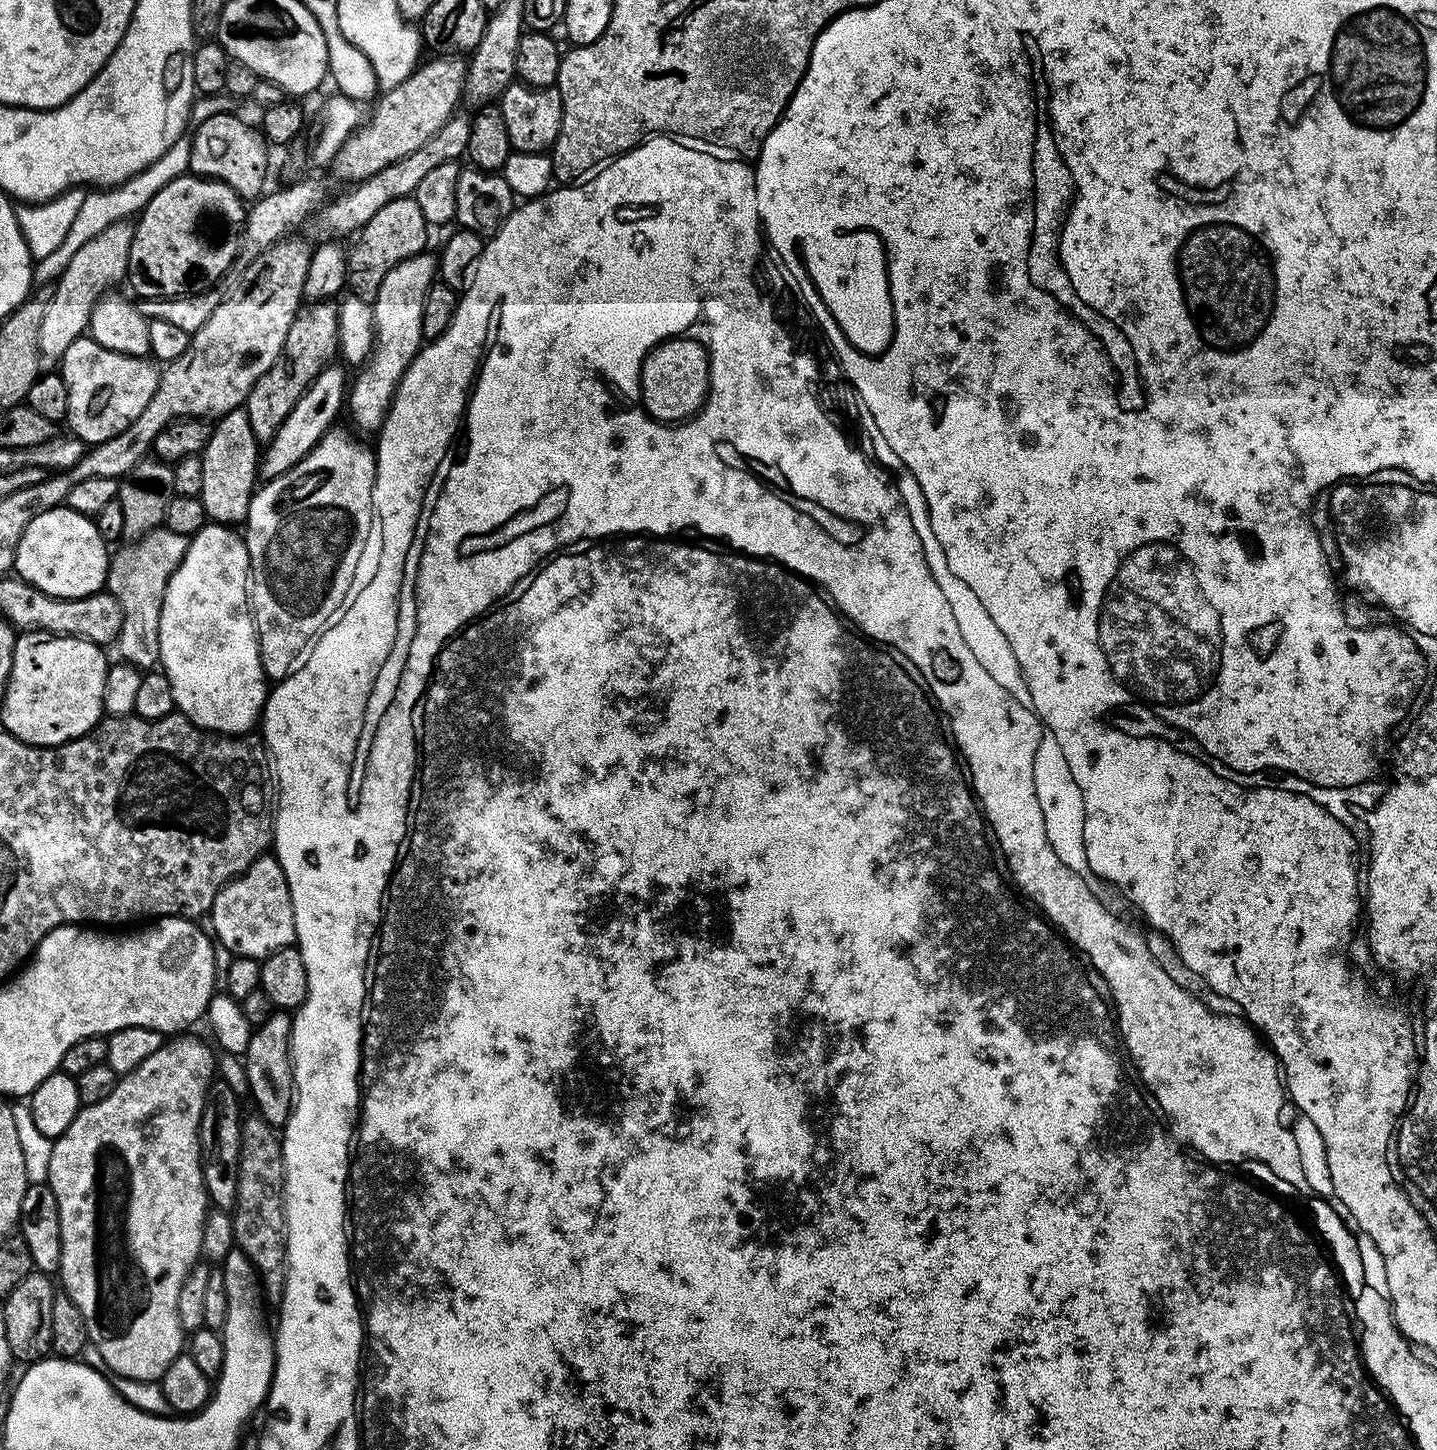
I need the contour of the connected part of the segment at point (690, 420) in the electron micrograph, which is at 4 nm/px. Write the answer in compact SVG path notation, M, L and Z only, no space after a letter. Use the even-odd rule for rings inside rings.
M702 317L687 321L681 327L673 327L672 333L659 337L658 342L647 345L642 359L636 364L636 408L642 409L642 415L648 424L656 424L664 432L683 430L687 424L696 424L702 410L702 402L708 398L709 383L700 380L700 360L711 360L714 356L714 330L705 324Z

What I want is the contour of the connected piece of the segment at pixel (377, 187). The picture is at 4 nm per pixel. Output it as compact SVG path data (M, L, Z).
M463 110L457 111L445 122L442 130L438 130L436 135L431 136L425 144L414 154L403 156L401 160L394 161L393 164L387 164L382 170L378 170L373 176L368 176L362 181L353 183L345 190L341 196L336 196L320 214L320 228L324 232L335 233L337 237L344 238L347 232L351 234L359 233L360 229L386 206L386 202L394 202L394 198L402 198L415 193L418 182L429 170L434 170L434 166L442 166L442 162L451 160L459 161L465 155L470 140L470 126L472 125L472 116L464 113Z

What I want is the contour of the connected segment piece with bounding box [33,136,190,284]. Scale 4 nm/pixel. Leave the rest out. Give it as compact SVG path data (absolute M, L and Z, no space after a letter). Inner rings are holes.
M180 137L176 139L154 163L151 163L150 166L127 178L122 184L109 189L92 190L85 193L85 200L82 202L82 207L78 211L78 215L73 221L72 227L68 235L65 236L62 244L60 244L54 252L46 256L46 258L35 261L33 265L33 281L38 284L40 284L40 282L49 281L49 283L51 283L55 281L65 272L66 266L70 264L71 259L74 258L78 252L79 247L84 246L90 238L94 238L95 235L100 234L102 230L114 222L129 219L135 214L142 212L150 198L152 198L162 186L183 175L189 169L189 142L189 137Z

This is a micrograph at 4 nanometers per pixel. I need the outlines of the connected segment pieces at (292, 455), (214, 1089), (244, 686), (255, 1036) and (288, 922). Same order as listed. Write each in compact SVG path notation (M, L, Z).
M336 362L321 370L318 378L314 378L312 385L304 391L302 398L298 398L294 410L286 414L286 422L278 426L278 434L274 434L274 438L259 457L258 476L261 481L267 482L288 475L294 466L298 466L298 462L308 457L308 453L314 450L314 446L328 433L328 429L337 423L336 415L339 414L340 408L342 412L345 407L346 389L350 384L350 376L343 370L345 371Z
M213 1083L208 1089L208 1101L204 1104L204 1113L200 1119L200 1158L204 1166L204 1185L208 1199L215 1207L231 1209L238 1194L238 1162L240 1161L240 1125L242 1111L236 1102L236 1092L228 1084Z
M208 522L189 539L186 558L170 578L158 626L159 667L170 678L176 708L191 724L213 734L240 736L257 727L270 691L260 661L260 643L250 607L248 548L235 527Z
M273 1010L253 1031L242 1057L248 1088L252 1091L255 1111L267 1124L280 1130L288 1123L294 1107L296 1083L292 1077L292 1016L284 1010Z
M275 855L259 856L242 875L235 876L228 884L220 887L212 903L211 920L211 935L222 946L226 946L226 950L231 952L233 957L245 956L261 961L265 956L274 954L283 948L293 947L296 944L296 923L290 898L290 886L286 882L286 874L280 863L276 861Z

